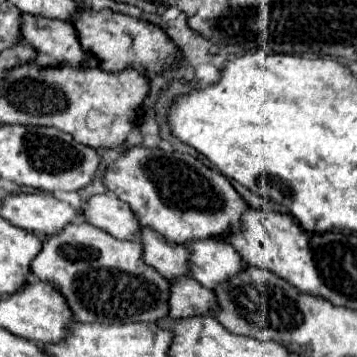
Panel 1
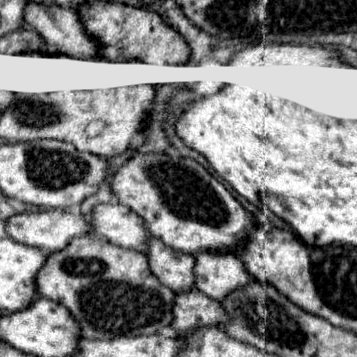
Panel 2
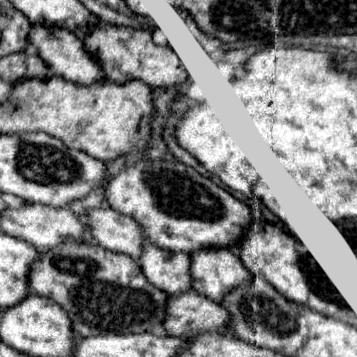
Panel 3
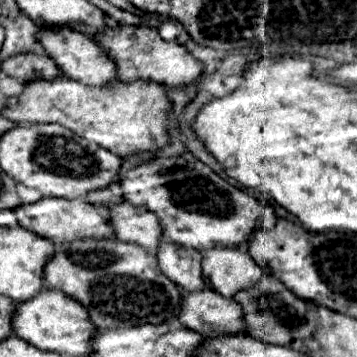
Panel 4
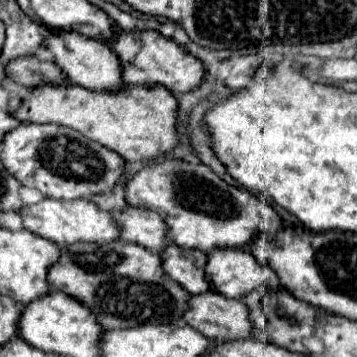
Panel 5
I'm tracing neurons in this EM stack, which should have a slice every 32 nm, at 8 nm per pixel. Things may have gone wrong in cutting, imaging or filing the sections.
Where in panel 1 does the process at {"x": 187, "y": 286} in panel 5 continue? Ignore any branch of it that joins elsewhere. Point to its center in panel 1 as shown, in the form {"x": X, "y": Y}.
{"x": 172, "y": 261}

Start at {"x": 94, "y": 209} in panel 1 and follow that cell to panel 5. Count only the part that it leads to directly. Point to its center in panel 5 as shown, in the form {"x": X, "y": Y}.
{"x": 146, "y": 228}

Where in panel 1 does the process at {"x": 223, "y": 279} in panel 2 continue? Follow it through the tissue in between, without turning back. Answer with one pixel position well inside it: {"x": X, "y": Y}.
{"x": 214, "y": 262}

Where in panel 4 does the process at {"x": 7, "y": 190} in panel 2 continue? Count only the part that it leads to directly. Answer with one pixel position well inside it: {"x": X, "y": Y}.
{"x": 50, "y": 158}

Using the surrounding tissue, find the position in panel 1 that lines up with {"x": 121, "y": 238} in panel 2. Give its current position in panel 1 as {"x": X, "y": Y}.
{"x": 121, "y": 231}

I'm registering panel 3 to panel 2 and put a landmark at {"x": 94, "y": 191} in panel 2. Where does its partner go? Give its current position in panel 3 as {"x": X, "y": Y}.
{"x": 81, "y": 192}

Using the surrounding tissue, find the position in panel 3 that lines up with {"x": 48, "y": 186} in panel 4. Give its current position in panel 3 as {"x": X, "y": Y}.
{"x": 36, "y": 195}

